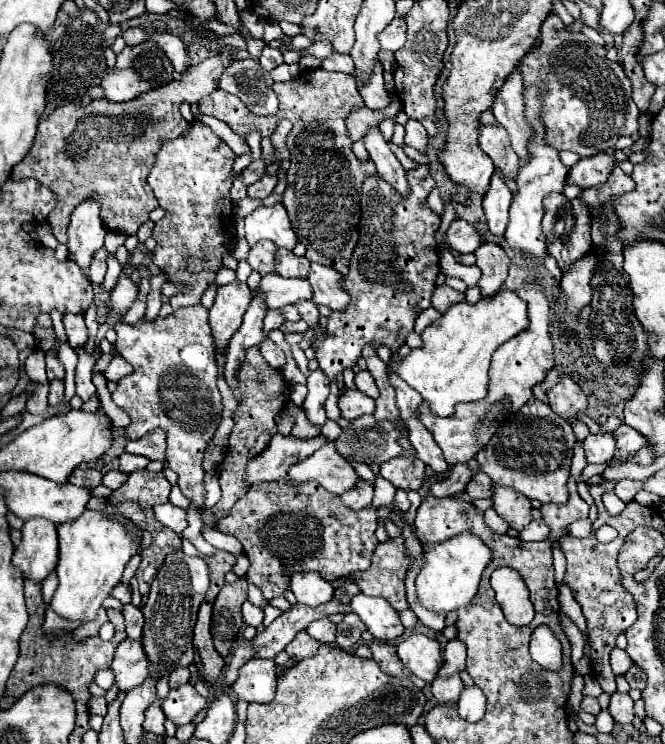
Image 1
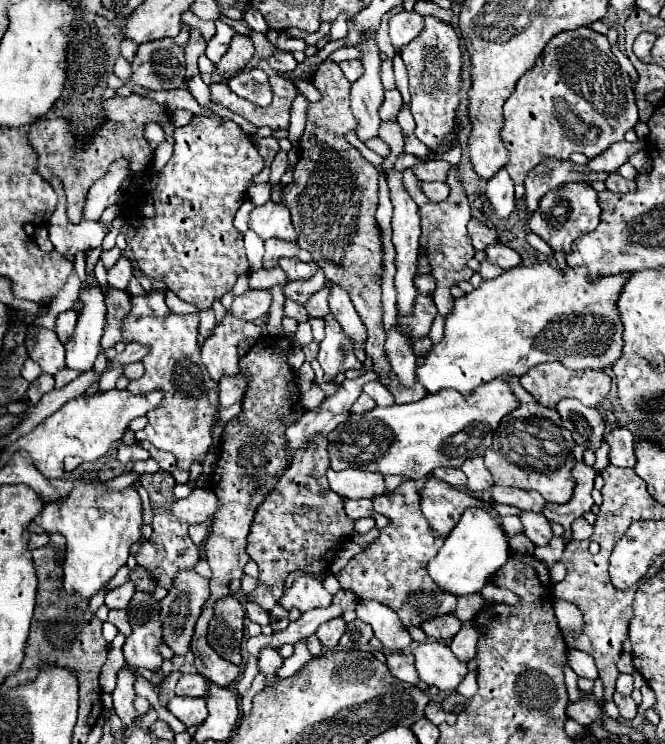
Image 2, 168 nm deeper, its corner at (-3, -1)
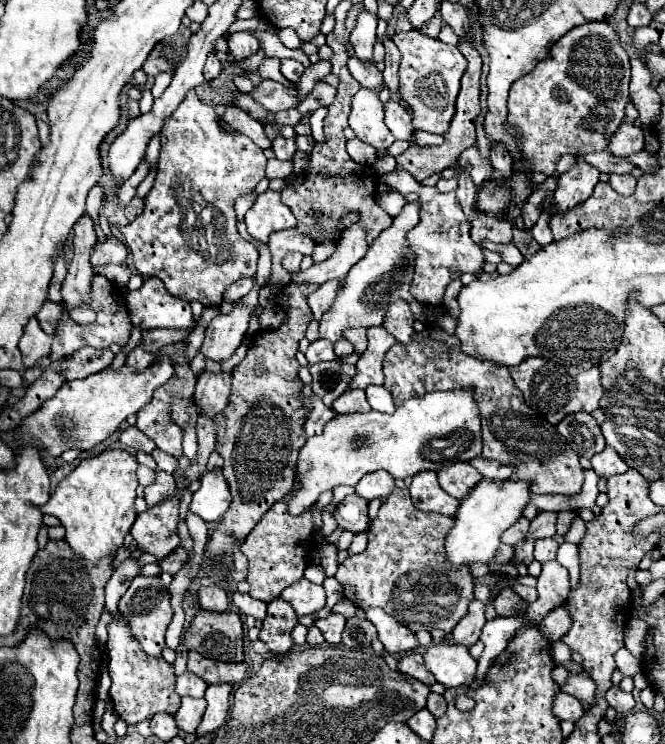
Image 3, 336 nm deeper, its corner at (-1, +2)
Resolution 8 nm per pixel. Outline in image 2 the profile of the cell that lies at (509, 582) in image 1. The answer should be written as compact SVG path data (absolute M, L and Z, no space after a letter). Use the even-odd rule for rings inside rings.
M487 584L485 590L481 590L481 596L485 598L485 602L503 602L503 604L509 604L509 606L519 606L521 604L521 598L507 590L507 588L497 588L493 584Z

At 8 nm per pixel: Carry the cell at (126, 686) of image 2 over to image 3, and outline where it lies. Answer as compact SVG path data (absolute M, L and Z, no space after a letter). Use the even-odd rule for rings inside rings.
M123 615L113 617L107 625L109 641L109 677L111 677L111 701L115 707L115 713L127 721L129 725L135 725L139 721L151 719L157 713L169 713L175 715L179 709L181 697L175 693L175 673L173 665L167 663L163 657L151 657L147 655L139 643L135 643L135 637L131 635L131 627Z

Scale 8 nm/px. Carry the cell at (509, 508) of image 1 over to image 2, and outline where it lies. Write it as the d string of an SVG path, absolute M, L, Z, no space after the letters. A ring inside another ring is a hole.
M521 510L521 522L523 522L523 528L525 528L525 536L537 544L537 546L543 546L549 542L549 538L553 536L551 532L551 526L549 526L549 520L543 516L543 514L535 514L533 510Z

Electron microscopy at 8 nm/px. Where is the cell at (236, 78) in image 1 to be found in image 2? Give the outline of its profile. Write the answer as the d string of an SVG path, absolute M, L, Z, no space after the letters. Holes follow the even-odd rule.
M259 68L253 70L241 70L239 74L231 76L227 80L227 86L241 98L257 104L257 106L269 106L273 92L267 82L267 74Z

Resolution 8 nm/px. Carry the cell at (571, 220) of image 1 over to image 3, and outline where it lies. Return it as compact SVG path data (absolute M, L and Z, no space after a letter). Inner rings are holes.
M575 155L575 165L557 179L557 191L553 197L555 211L565 213L571 207L587 201L597 181L599 181L599 169L591 167L583 157Z

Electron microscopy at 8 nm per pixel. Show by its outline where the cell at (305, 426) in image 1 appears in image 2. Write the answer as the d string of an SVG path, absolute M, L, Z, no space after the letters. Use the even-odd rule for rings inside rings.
M313 384L313 388L301 396L301 404L305 406L305 410L315 410L323 400L325 400L325 394L317 384Z

